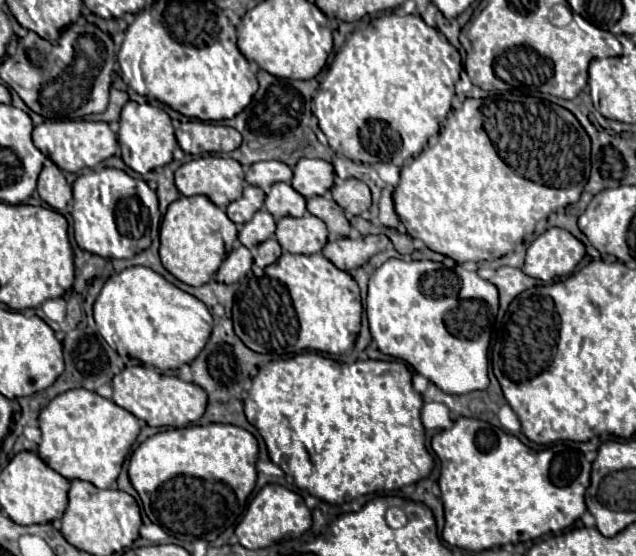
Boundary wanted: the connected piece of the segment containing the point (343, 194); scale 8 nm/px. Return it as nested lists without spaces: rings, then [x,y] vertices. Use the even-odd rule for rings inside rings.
[[[345,179],[343,183],[333,185],[331,195],[343,211],[353,215],[361,215],[371,207],[371,191],[359,179]]]

